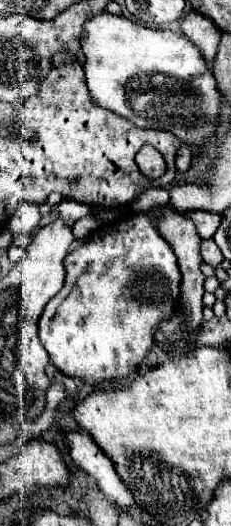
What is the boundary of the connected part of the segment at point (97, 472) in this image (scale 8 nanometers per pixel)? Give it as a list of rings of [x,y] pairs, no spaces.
[[[83,430],[67,432],[65,440],[71,448],[69,450],[71,460],[97,480],[103,494],[107,494],[119,506],[133,506],[133,496],[117,476],[113,462],[103,454],[103,450],[95,444],[95,440],[87,432]]]

